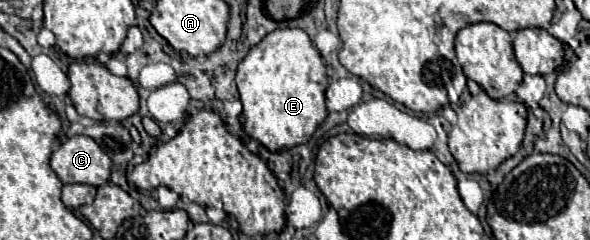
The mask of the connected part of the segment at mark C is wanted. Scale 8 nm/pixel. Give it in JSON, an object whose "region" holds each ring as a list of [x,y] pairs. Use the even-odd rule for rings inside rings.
{"region":[[[72,136],[50,158],[52,170],[64,184],[106,184],[110,178],[110,158],[90,136]]]}

